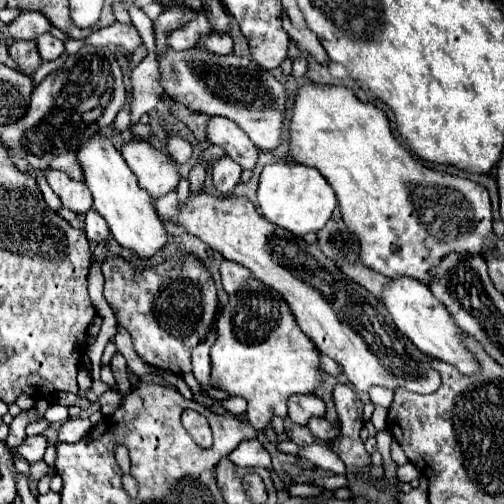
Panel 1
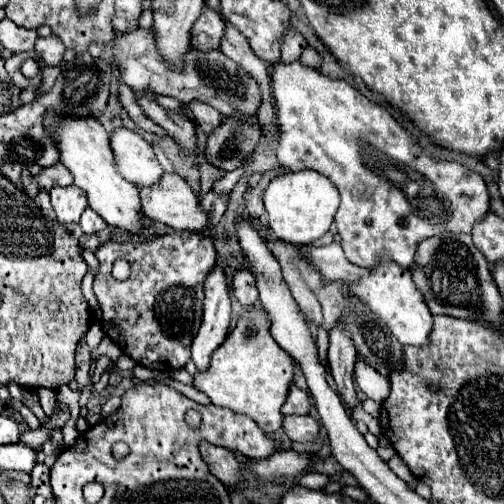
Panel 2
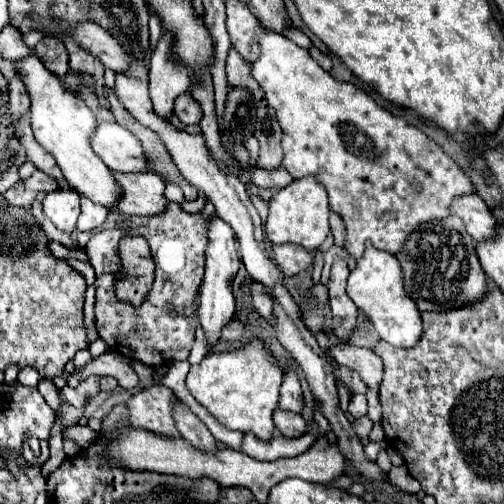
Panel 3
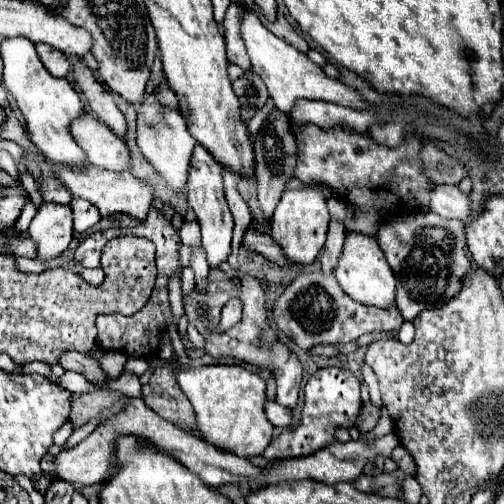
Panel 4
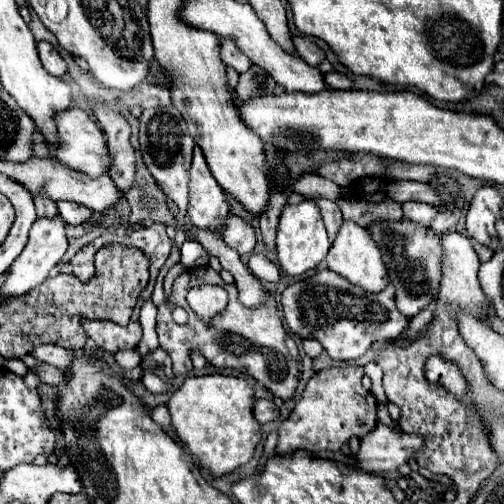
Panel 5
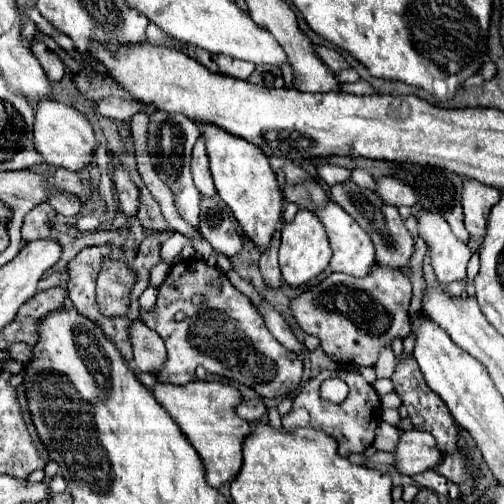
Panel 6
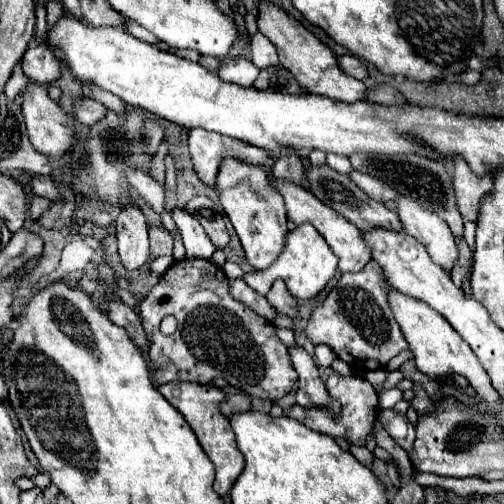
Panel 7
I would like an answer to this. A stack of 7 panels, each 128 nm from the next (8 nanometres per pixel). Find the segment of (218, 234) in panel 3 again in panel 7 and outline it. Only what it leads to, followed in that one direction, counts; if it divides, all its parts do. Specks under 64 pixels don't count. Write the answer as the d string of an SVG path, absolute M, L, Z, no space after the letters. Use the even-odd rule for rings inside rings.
M204 128L190 130L188 142L190 142L190 156L192 156L192 162L194 162L194 170L206 186L214 184L216 172L220 168L220 160L226 152L238 154L246 162L268 166L268 170L272 170L272 164L274 164L272 154L268 154L260 148L252 148L250 144L232 140L228 136L208 132Z

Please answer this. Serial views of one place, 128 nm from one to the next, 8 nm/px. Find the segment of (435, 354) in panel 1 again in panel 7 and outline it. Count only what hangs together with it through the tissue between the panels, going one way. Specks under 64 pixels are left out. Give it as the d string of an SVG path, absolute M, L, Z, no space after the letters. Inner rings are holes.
M274 182L274 186L284 196L288 218L296 226L298 224L306 224L306 222L314 224L314 228L324 236L324 240L328 242L332 252L338 256L338 270L340 272L358 272L358 270L362 270L366 266L366 262L370 262L370 258L372 258L370 246L364 242L362 232L354 224L350 224L344 216L340 216L336 210L328 208L326 204L322 204L312 192L306 192L300 186L294 186L294 184L288 184L288 182Z

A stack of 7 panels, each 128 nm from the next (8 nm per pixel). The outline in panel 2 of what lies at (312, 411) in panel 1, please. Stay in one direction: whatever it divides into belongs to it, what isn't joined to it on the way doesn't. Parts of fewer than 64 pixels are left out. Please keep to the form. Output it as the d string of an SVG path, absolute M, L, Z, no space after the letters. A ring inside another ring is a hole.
M292 386L292 388L290 388L290 394L288 394L288 400L286 400L286 404L282 406L282 414L284 414L284 416L308 414L310 408L312 408L312 406L310 406L308 392L302 392L298 386Z

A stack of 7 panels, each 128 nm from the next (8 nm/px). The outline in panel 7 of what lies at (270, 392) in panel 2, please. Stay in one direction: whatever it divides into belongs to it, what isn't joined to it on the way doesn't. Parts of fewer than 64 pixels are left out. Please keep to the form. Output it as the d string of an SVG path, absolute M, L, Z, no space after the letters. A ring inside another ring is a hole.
M168 382L158 386L160 394L184 416L192 432L196 434L200 446L216 466L216 480L214 480L214 490L220 496L226 496L234 484L234 480L240 476L244 470L244 456L236 448L234 442L234 432L230 426L230 418L220 412L220 400L226 400L226 394L212 386L212 384L198 384L198 382Z

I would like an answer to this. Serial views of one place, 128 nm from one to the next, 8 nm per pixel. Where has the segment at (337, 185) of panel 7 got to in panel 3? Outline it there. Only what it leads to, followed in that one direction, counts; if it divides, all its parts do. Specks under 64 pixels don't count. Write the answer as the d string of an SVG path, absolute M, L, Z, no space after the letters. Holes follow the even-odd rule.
M458 216L422 224L416 234L404 244L404 252L396 256L404 272L404 288L416 300L418 310L448 312L468 304L476 304L488 292L488 280L480 268L476 242L468 236L464 222Z

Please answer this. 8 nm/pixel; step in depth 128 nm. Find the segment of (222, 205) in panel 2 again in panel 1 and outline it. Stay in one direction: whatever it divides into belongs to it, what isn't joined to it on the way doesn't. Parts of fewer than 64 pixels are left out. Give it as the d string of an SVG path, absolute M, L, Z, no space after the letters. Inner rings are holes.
M224 156L220 158L214 166L212 166L212 178L214 178L214 186L222 196L228 196L232 192L232 188L240 182L240 172L242 168L230 158Z

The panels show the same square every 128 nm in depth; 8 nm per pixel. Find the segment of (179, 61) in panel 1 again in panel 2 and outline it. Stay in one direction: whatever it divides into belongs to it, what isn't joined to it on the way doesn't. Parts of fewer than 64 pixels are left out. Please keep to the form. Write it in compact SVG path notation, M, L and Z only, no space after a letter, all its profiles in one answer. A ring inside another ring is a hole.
M152 26L148 30L136 28L128 34L122 34L116 40L114 64L120 68L120 78L124 84L128 84L132 90L150 88L158 96L172 96L184 104L200 100L216 108L220 114L238 118L242 122L258 118L258 108L262 104L262 92L258 82L246 70L242 70L234 60L224 56L222 50L212 50L212 52L188 50L182 60L182 68L178 70L158 54L154 36L156 32Z

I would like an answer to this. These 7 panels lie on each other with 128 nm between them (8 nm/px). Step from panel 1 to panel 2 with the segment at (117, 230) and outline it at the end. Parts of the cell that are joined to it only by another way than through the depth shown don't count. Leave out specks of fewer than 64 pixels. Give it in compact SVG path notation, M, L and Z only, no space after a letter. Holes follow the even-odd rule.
M48 112L44 118L46 128L52 132L58 148L60 148L60 162L72 172L74 184L88 194L88 204L96 210L110 226L116 226L128 234L140 234L142 230L142 206L140 206L140 192L138 186L128 182L120 172L116 172L116 160L110 148L110 134L104 126L92 120L68 120L58 118L54 112Z

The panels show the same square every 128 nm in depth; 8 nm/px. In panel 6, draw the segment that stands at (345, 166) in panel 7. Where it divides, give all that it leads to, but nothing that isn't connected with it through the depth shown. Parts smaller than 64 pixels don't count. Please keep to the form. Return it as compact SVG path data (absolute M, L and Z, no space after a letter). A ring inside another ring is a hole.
M352 170L352 182L376 194L376 180L366 170Z

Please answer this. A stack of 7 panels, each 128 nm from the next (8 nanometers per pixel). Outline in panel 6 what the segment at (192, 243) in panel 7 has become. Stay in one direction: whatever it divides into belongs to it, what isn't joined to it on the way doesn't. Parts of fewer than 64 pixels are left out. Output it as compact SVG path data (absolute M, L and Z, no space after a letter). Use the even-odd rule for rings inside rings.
M152 112L150 114L150 124L148 124L148 154L152 158L152 164L158 172L158 176L168 184L168 188L174 194L176 206L182 214L182 218L190 224L198 224L198 212L200 212L200 194L194 188L192 174L190 174L190 156L192 156L192 146L198 140L200 130L198 126L188 120L182 114L168 114L168 112Z

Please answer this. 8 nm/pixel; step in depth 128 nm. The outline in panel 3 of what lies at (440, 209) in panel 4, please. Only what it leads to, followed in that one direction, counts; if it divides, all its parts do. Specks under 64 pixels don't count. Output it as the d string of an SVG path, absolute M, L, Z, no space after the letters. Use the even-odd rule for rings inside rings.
M468 194L462 198L456 198L452 202L452 214L460 216L466 224L468 234L476 240L492 240L492 236L496 236L496 220L490 212L490 208L486 206L486 202L478 196L478 194Z

